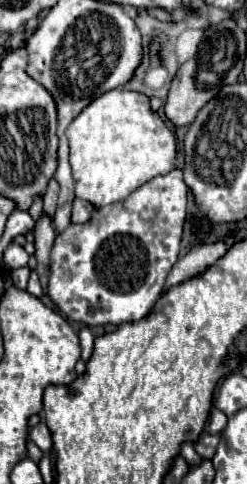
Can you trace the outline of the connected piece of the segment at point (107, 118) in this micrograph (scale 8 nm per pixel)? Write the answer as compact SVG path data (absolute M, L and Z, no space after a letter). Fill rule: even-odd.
M113 89L89 103L65 131L71 149L71 167L75 179L75 195L95 207L123 201L137 187L157 175L167 175L175 165L175 137L165 121L151 109L149 97L129 89Z

